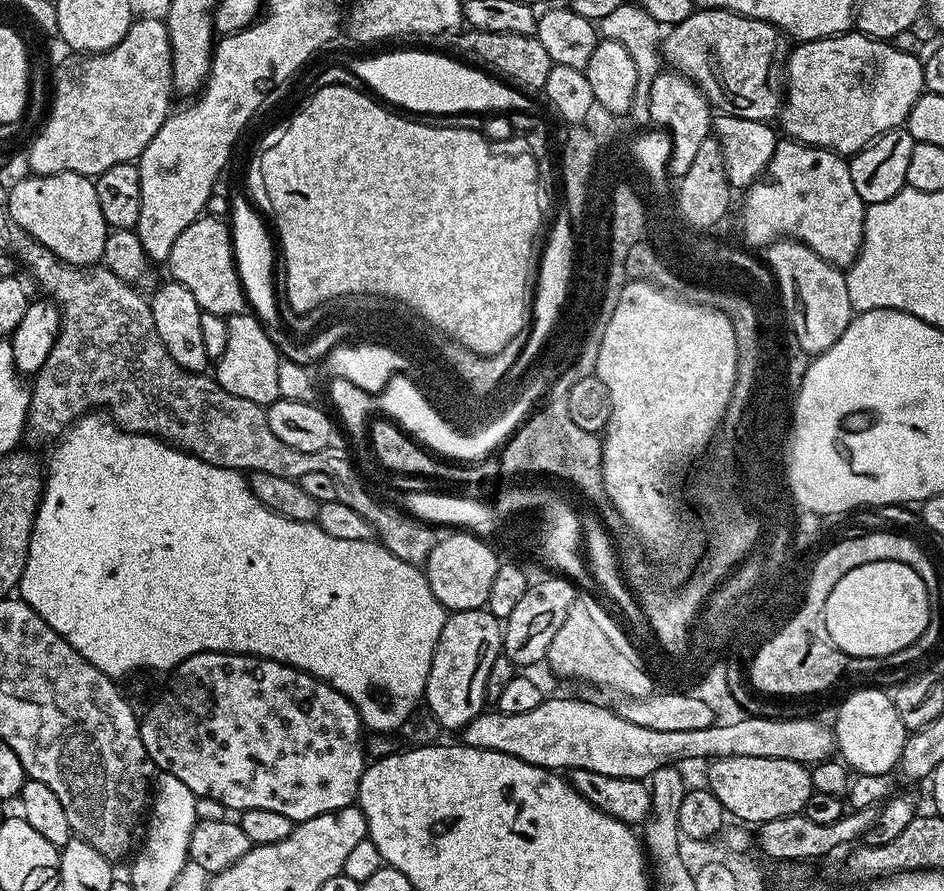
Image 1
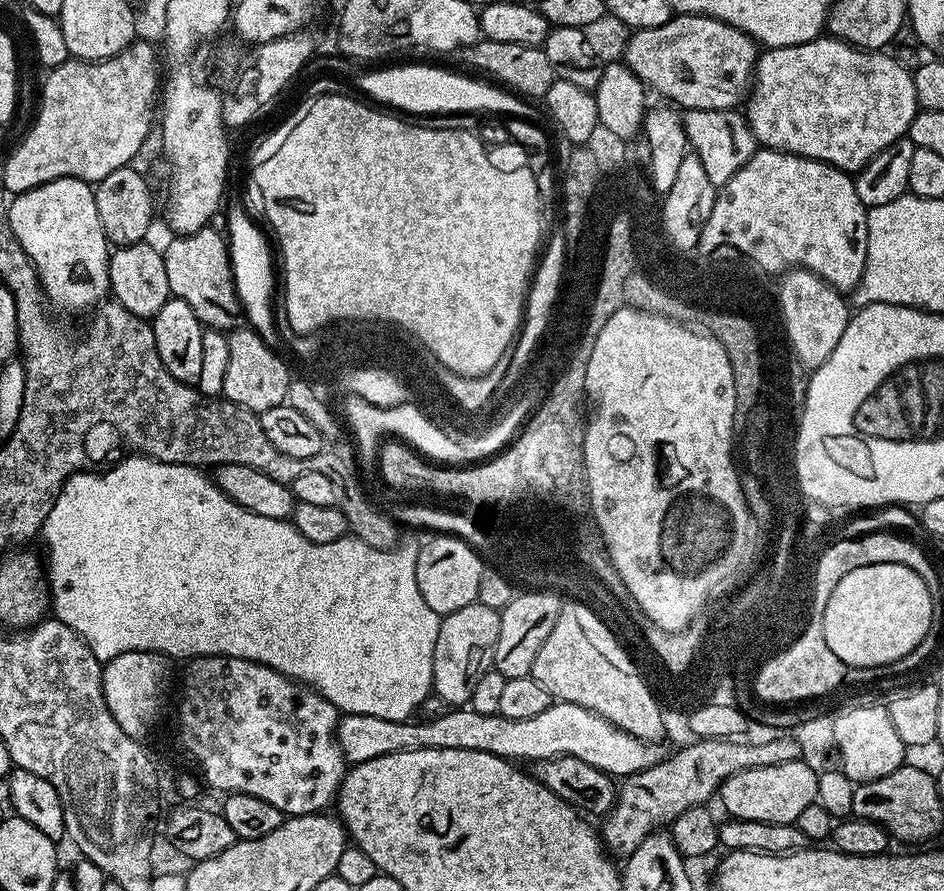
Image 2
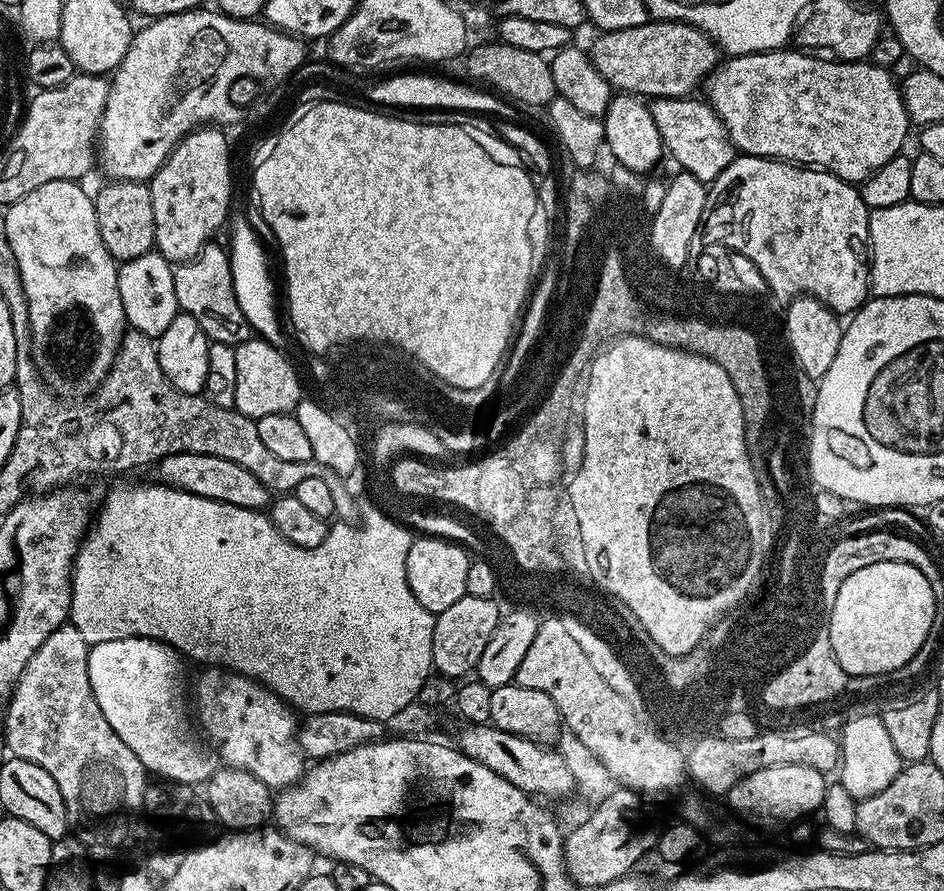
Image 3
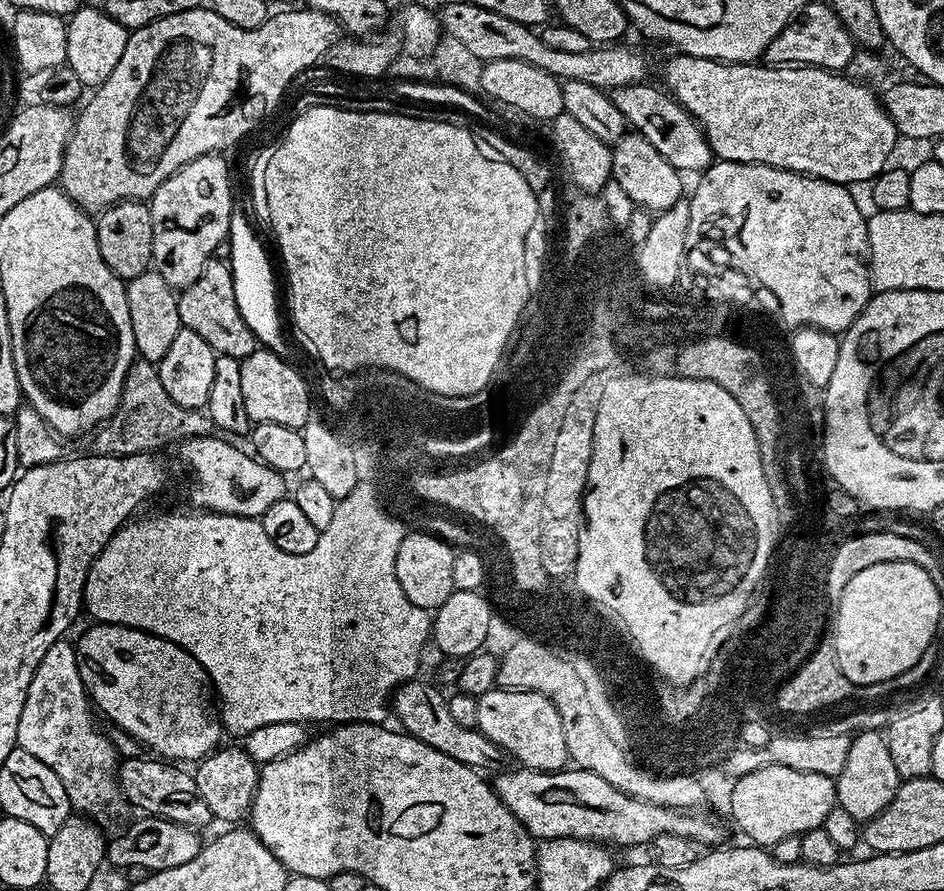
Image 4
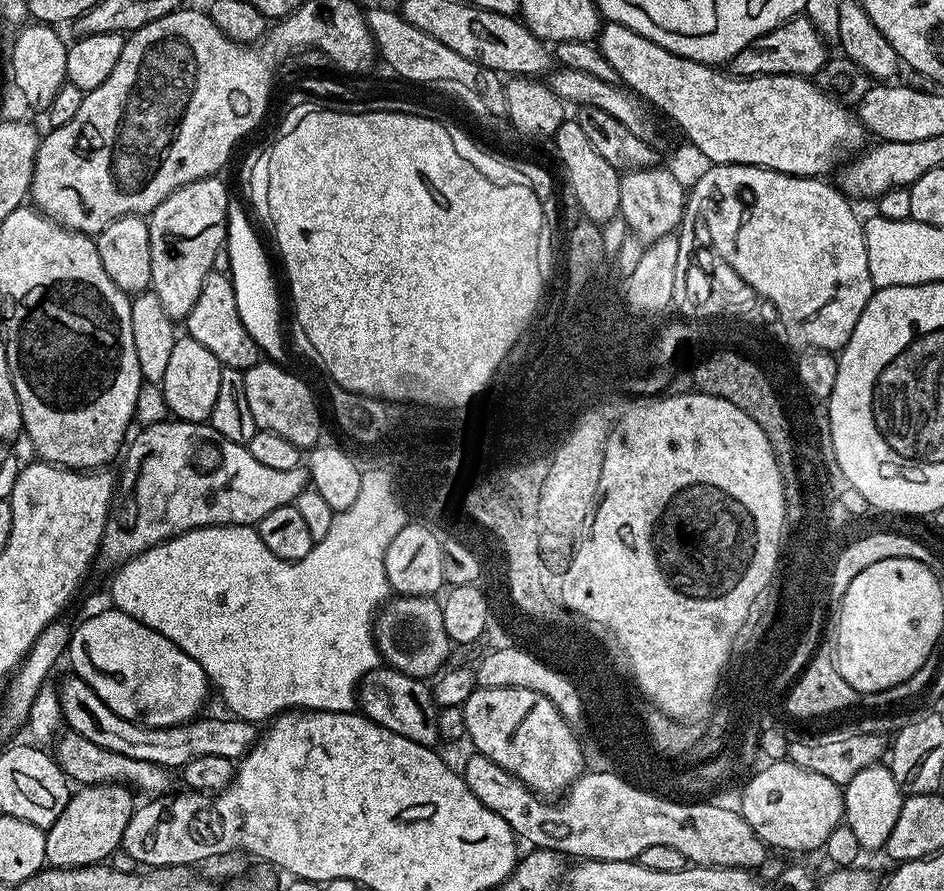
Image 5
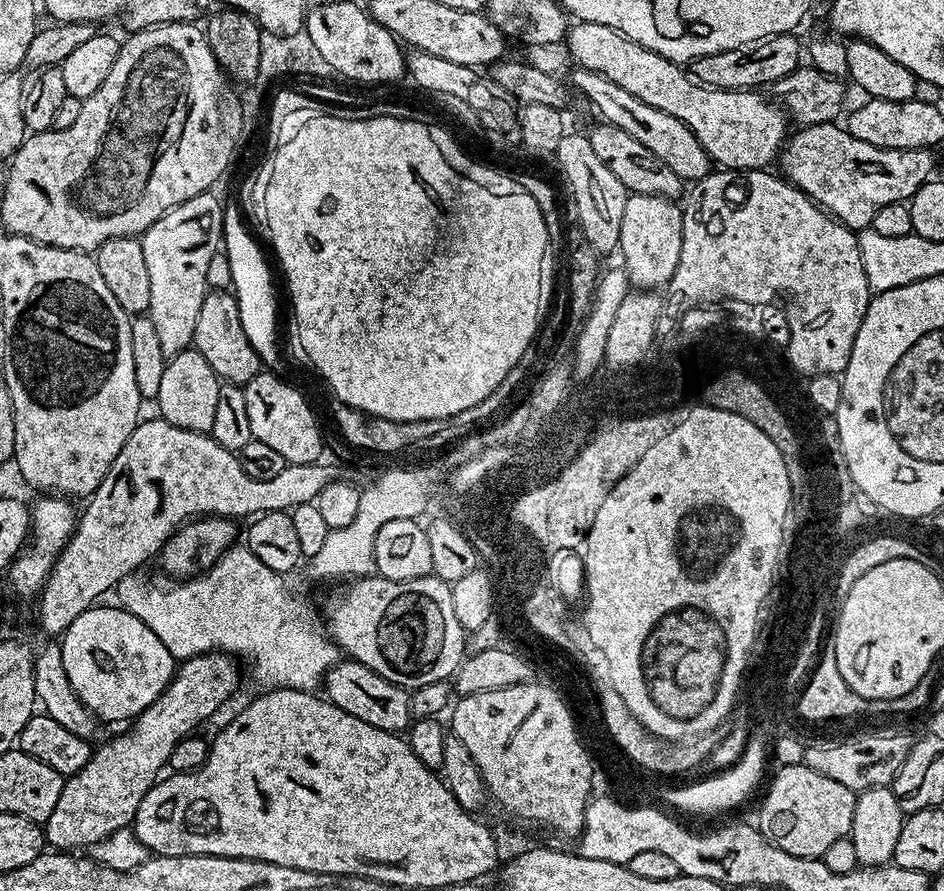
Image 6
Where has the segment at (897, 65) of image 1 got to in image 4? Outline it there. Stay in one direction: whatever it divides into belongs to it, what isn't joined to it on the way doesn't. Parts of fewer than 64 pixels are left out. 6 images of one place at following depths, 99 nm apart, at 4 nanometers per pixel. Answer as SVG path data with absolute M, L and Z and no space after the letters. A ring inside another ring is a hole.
M672 54L676 56L672 56L668 61L664 64L664 81L662 81L663 87L667 89L667 91L672 93L672 97L681 104L683 108L686 109L688 113L690 113L697 122L700 124L700 129L704 131L705 138L708 139L708 145L712 148L713 157L729 160L730 162L742 162L743 164L765 164L766 166L774 166L775 168L781 168L782 170L790 170L791 172L800 172L804 176L818 176L822 180L829 180L830 182L834 182L835 184L842 184L845 186L853 186L852 184L860 184L865 180L865 182L871 182L876 179L877 176L880 175L881 172L884 171L885 168L889 167L890 161L888 160L892 156L892 151L896 148L896 140L898 141L898 133L896 127L894 126L894 122L890 118L890 114L886 114L886 110L884 109L881 97L879 95L876 96L871 87L867 84L863 84L858 80L848 79L847 76L841 74L839 72L827 72L824 68L809 68L807 66L773 66L771 64L765 64L763 62L753 62L751 64L726 64L723 60L711 60L710 58L698 58L697 56L685 56L683 54Z

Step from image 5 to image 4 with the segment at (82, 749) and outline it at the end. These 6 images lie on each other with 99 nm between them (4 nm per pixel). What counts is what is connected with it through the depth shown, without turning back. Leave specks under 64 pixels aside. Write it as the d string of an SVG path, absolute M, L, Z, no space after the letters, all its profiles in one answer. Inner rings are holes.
M124 758L118 764L118 779L120 789L124 792L125 801L129 805L132 804L136 808L141 808L141 813L149 816L160 816L163 820L169 820L175 824L181 824L193 830L200 830L203 824L213 823L214 817L210 806L206 806L206 801L202 798L202 794L198 794L198 786L196 785L196 777L191 771L183 772L183 767L177 766L175 763L169 762L163 758L148 758L152 760L144 760L145 758Z

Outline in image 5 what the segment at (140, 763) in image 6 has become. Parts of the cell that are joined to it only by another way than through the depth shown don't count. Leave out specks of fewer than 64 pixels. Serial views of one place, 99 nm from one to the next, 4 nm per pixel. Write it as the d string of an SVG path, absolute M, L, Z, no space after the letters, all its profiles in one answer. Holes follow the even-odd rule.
M89 784L69 795L54 826L46 829L46 861L54 868L103 864L124 843L124 831L134 811L133 793L122 784Z

